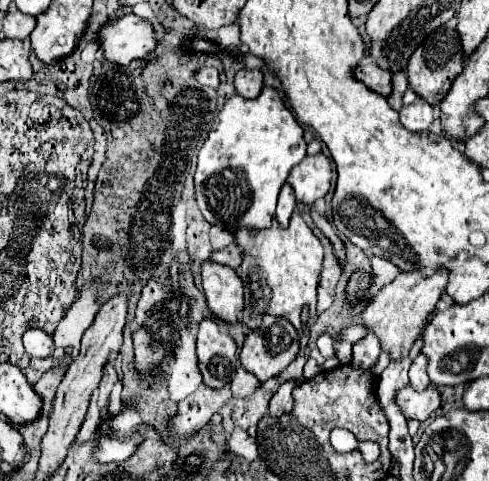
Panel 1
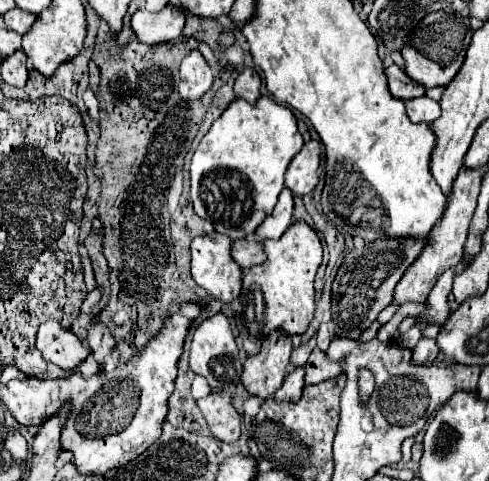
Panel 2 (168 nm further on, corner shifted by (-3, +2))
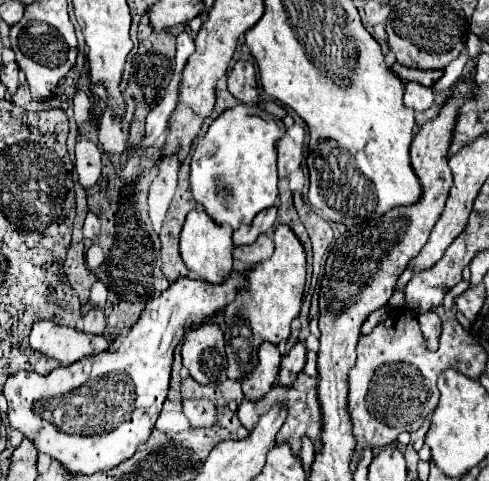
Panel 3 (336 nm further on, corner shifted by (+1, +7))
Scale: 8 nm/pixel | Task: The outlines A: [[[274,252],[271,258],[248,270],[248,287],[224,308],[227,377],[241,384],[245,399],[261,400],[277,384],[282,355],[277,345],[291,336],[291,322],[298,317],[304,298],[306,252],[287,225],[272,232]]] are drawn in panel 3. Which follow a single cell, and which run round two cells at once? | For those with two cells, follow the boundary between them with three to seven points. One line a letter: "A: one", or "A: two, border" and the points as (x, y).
A: two, border (276, 345), (264, 342), (257, 349), (257, 362), (255, 366), (239, 382)

